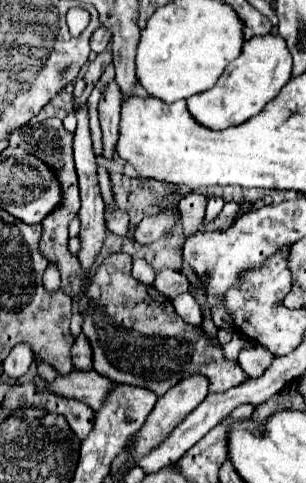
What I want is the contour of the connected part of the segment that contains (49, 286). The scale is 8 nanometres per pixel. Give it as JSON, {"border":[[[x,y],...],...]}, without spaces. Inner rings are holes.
{"border":[[[49,264],[49,266],[47,266],[47,270],[45,270],[45,274],[43,274],[43,286],[45,286],[45,290],[49,290],[49,292],[59,290],[59,268],[57,268],[55,264]]]}

